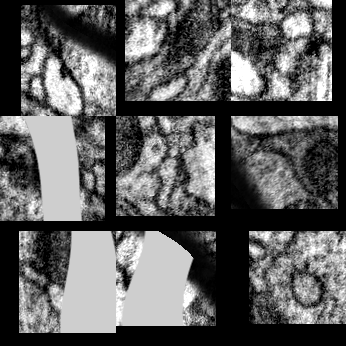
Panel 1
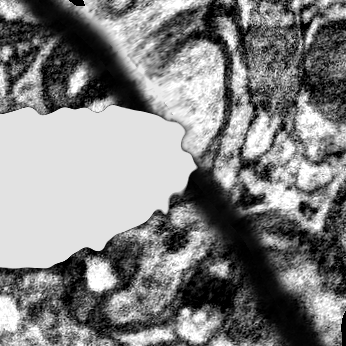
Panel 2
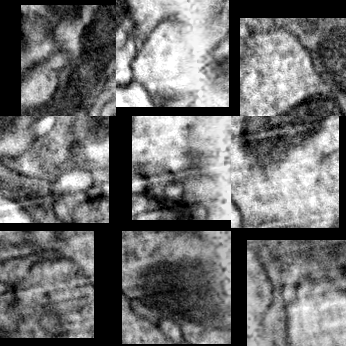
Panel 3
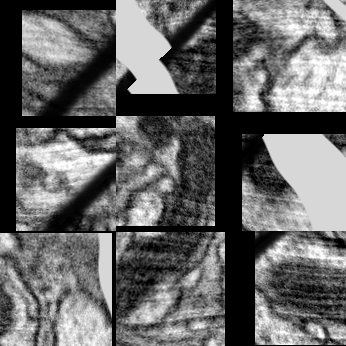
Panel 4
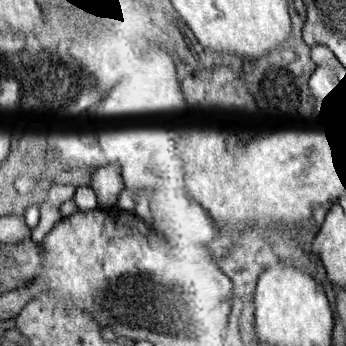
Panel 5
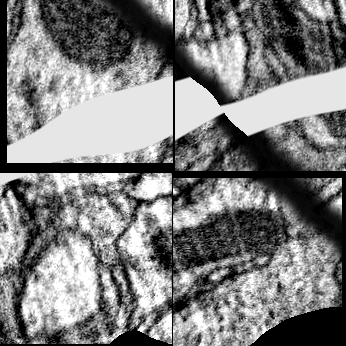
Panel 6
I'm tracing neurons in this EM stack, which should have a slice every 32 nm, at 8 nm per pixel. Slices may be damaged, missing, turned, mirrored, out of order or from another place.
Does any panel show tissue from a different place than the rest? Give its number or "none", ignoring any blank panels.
2

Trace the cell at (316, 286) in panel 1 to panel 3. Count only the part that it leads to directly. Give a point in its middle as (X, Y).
(51, 322)

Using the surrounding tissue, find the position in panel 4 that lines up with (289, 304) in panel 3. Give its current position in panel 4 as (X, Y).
(55, 324)

